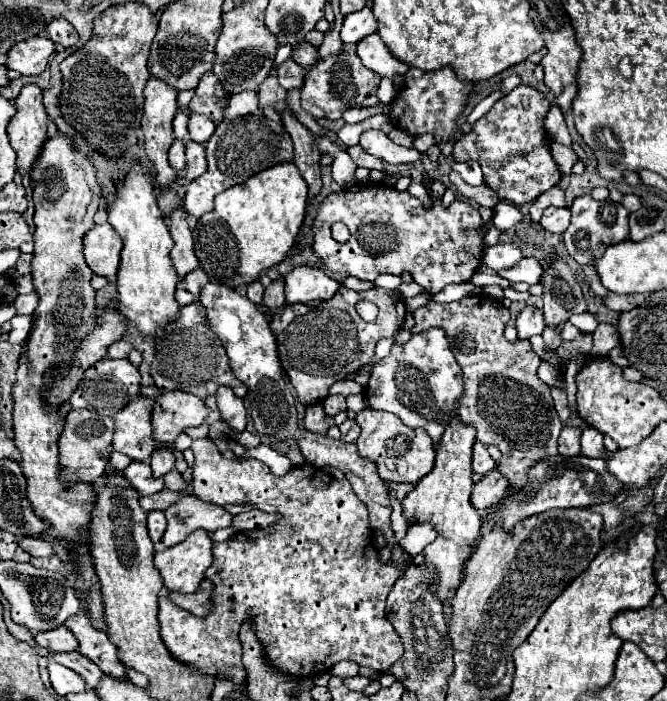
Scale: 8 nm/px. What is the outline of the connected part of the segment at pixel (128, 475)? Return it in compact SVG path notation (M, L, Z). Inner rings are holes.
M131 462L125 470L123 470L123 478L139 492L139 496L149 496L155 494L159 490L163 490L163 480L161 478L153 478L151 468L147 462Z

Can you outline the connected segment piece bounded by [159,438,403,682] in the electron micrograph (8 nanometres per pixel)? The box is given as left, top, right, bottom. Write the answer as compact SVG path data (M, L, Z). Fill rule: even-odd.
M199 438L199 440L193 440L191 444L191 450L195 454L195 464L193 464L193 494L199 496L201 500L209 500L209 502L237 502L237 504L243 504L243 502L253 502L259 510L263 512L279 512L283 518L269 526L269 528L263 528L263 530L249 530L249 532L237 532L241 536L235 536L223 544L215 544L213 548L213 562L212 565L206 570L205 578L213 582L215 588L213 589L213 612L205 618L195 618L191 612L179 608L177 604L171 602L169 598L169 590L165 588L159 596L159 624L161 624L161 636L169 648L169 652L179 658L181 662L185 664L191 664L195 666L199 672L203 674L211 674L215 678L231 678L235 682L245 682L247 674L245 674L245 668L243 668L243 662L241 662L241 642L239 642L239 628L245 620L253 618L253 624L257 628L257 636L259 640L263 642L263 646L267 646L267 658L269 662L279 668L281 672L287 672L287 674L293 674L297 678L303 678L303 676L315 676L315 674L321 674L321 672L327 672L333 664L341 662L341 660L353 660L357 662L359 666L369 666L377 672L387 672L387 668L391 668L393 662L397 662L401 656L403 656L403 644L401 644L401 638L399 634L395 632L393 624L387 622L385 618L385 600L395 584L395 580L401 576L401 570L397 570L391 562L387 564L381 564L379 562L379 552L375 550L373 546L373 532L371 532L371 526L369 526L369 516L367 516L367 506L355 496L349 480L337 480L333 476L329 476L325 470L321 468L315 468L311 464L303 464L303 466L295 466L289 474L285 474L283 478L275 478L267 464L259 462L259 460L245 460L245 458L225 458L215 440L211 438Z

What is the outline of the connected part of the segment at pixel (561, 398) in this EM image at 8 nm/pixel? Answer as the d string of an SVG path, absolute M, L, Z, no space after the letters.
M551 388L551 396L553 396L553 402L555 402L555 410L559 414L559 418L563 422L567 422L571 418L571 410L569 410L569 400L567 400L567 392L565 390L555 390Z

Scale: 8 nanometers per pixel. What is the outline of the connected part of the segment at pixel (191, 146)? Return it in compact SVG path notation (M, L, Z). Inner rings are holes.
M187 142L187 148L185 148L185 154L187 154L187 182L193 182L195 178L199 178L201 174L205 174L207 170L207 158L205 158L205 146L197 144L197 142Z

